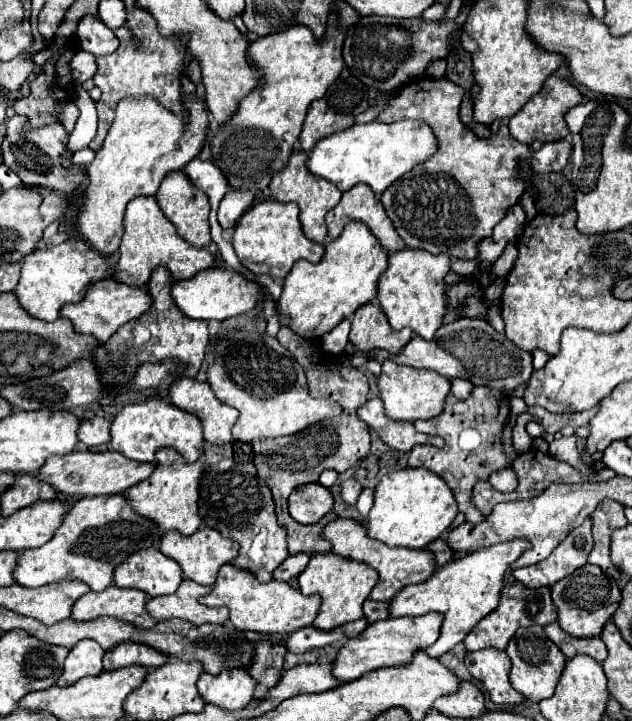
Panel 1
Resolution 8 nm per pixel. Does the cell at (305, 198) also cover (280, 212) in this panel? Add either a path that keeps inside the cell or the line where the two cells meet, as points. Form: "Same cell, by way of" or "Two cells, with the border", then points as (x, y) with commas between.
Two cells, with the border (275, 199), (283, 203), (297, 203), (300, 209), (299, 221), (301, 222), (303, 233), (311, 241), (325, 244)

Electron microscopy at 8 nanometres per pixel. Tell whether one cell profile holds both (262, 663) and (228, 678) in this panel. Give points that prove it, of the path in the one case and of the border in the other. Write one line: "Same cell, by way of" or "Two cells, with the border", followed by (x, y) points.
Two cells, with the border (250, 668), (250, 674), (255, 678), (255, 681), (257, 681), (257, 688), (255, 689), (253, 695), (254, 698)

